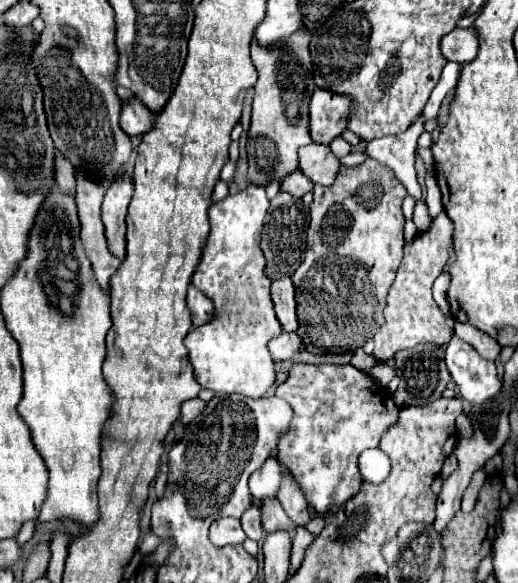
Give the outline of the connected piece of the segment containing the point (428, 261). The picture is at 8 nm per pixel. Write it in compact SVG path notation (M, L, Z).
M445 211L433 219L427 231L419 233L411 243L405 243L405 255L403 255L401 267L387 295L385 323L373 337L375 341L373 355L377 359L387 361L397 351L411 349L419 343L449 345L453 331L455 331L455 319L441 313L439 305L433 299L431 285L443 273L451 247L453 247L453 221L447 217Z

